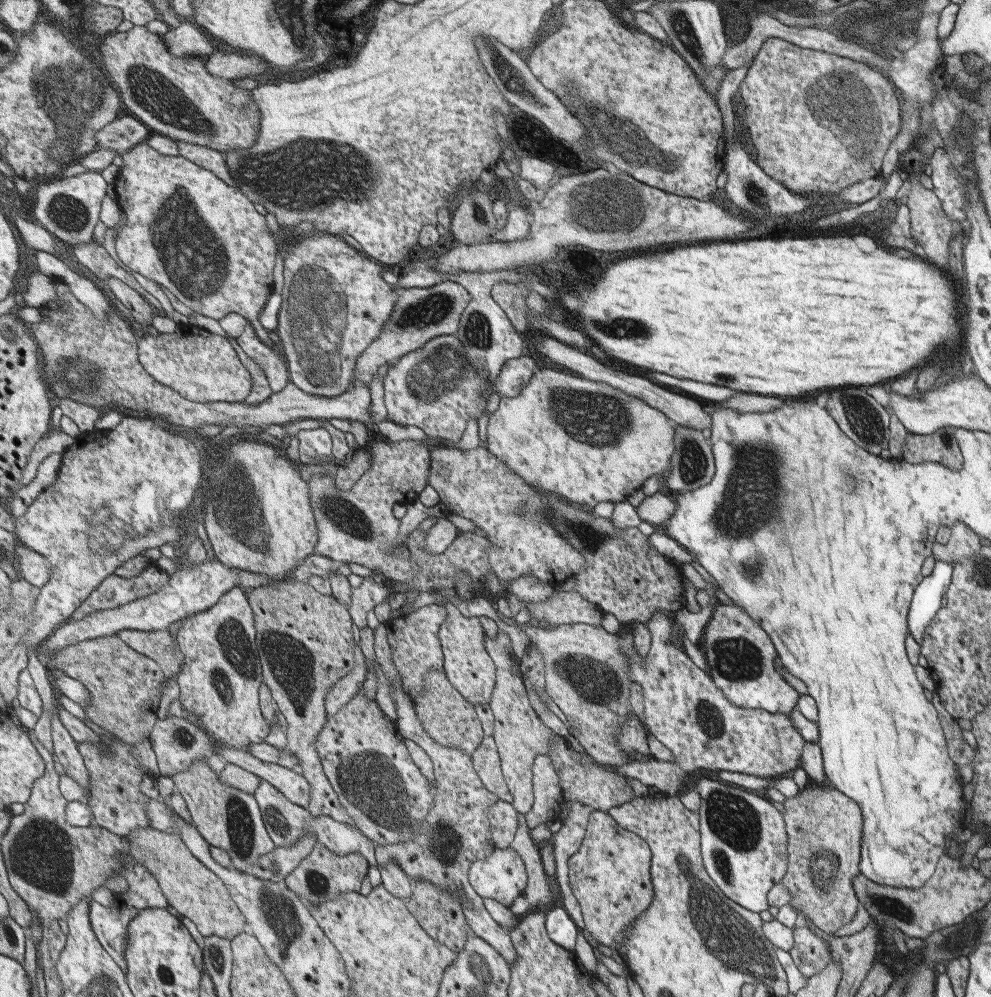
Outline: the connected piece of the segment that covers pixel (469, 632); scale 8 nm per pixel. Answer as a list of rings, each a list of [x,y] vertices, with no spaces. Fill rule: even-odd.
[[[446,603],[447,617],[439,629],[439,642],[444,655],[445,674],[462,695],[474,704],[489,704],[496,684],[496,665],[485,649],[485,633],[478,617],[462,615],[456,605]]]

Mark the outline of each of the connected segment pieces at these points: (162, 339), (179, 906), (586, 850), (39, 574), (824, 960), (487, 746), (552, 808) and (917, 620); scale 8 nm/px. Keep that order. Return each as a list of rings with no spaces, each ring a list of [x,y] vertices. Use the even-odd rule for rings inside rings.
[[[182,322],[175,333],[144,336],[140,350],[150,374],[196,402],[241,403],[252,394],[252,374],[228,337]]]
[[[153,826],[138,828],[128,838],[132,841],[133,848],[137,853],[136,859],[145,864],[157,875],[162,885],[165,895],[169,898],[171,906],[175,907],[183,917],[188,917],[197,926],[204,937],[222,936],[234,940],[238,934],[250,930],[249,918],[240,908],[237,900],[233,897],[227,882],[218,876],[209,866],[206,866],[186,844],[184,837],[180,833],[170,833],[159,831]]]
[[[594,809],[590,813],[585,839],[581,842],[578,852],[568,859],[568,864],[569,884],[579,902],[585,922],[581,932],[592,947],[596,948],[598,944],[612,946],[616,937],[625,932],[627,926],[632,925],[641,913],[648,911],[650,903],[656,896],[651,880],[651,859],[651,848],[641,835],[626,830],[607,811]]]
[[[24,544],[18,547],[20,564],[20,576],[29,580],[32,584],[44,588],[52,580],[53,566],[43,554],[26,547]]]
[[[809,927],[794,928],[793,941],[794,946],[789,953],[802,976],[812,977],[824,971],[832,961],[832,950],[828,950],[827,942]]]
[[[487,735],[480,746],[471,754],[474,770],[483,785],[499,800],[511,802],[513,796],[504,780],[501,770],[501,760],[495,740]]]
[[[539,754],[532,768],[533,795],[532,808],[525,814],[528,826],[536,828],[547,820],[558,817],[560,806],[565,802],[558,774],[548,755]]]
[[[935,561],[934,571],[924,577],[917,586],[913,602],[909,606],[908,626],[910,635],[918,645],[922,645],[926,627],[932,622],[936,612],[943,607],[945,594],[952,579],[952,564]]]

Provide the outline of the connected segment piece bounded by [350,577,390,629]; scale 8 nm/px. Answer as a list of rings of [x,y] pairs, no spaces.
[[[366,577],[362,586],[353,588],[350,604],[350,614],[353,615],[354,622],[359,629],[366,629],[368,618],[366,614],[372,612],[377,604],[389,600],[387,583],[377,584],[374,579]]]

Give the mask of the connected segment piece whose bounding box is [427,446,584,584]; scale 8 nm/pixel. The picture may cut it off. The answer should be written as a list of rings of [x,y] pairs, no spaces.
[[[457,446],[433,447],[427,484],[446,502],[451,513],[471,520],[477,529],[486,533],[486,540],[490,542],[486,550],[489,566],[502,584],[510,583],[520,576],[534,576],[541,581],[562,584],[574,573],[584,571],[584,556],[564,542],[564,538],[558,536],[552,522],[548,520],[548,508],[542,500],[542,493],[527,485],[523,478],[514,474],[486,447],[479,446],[472,450],[460,450]]]

